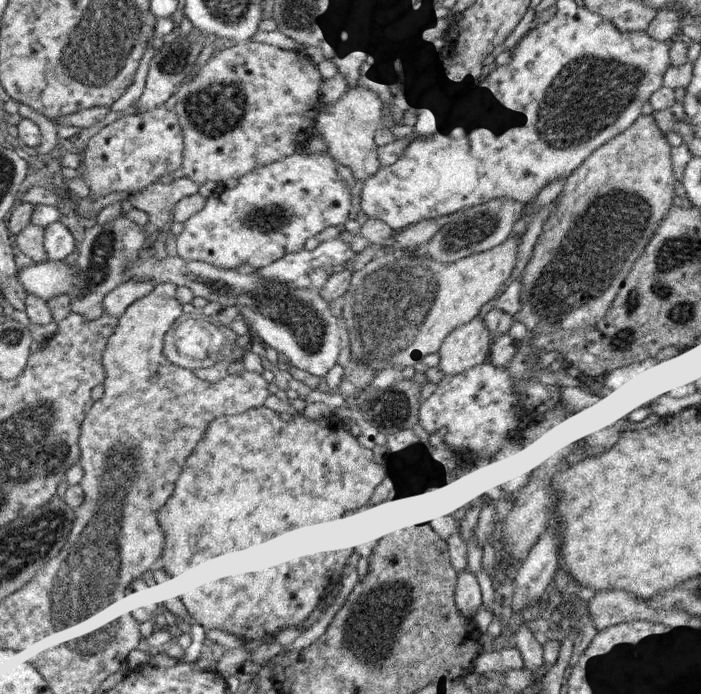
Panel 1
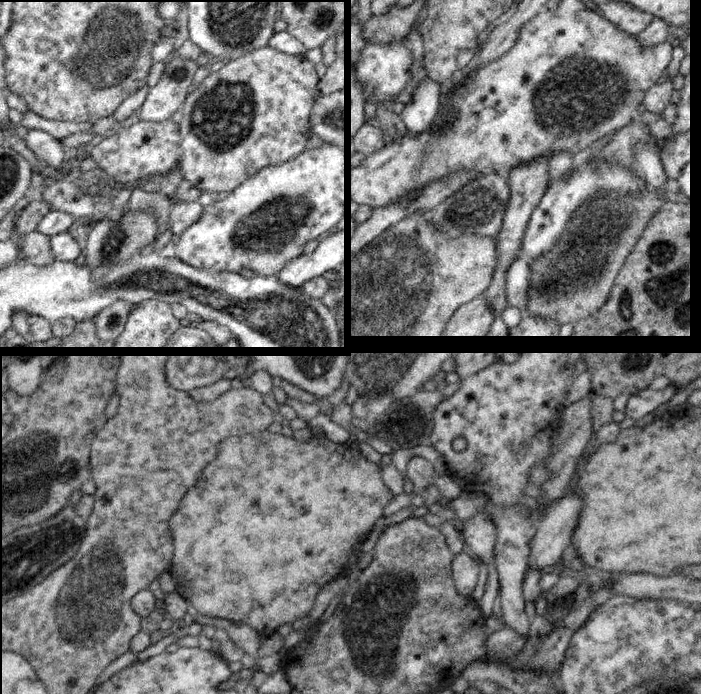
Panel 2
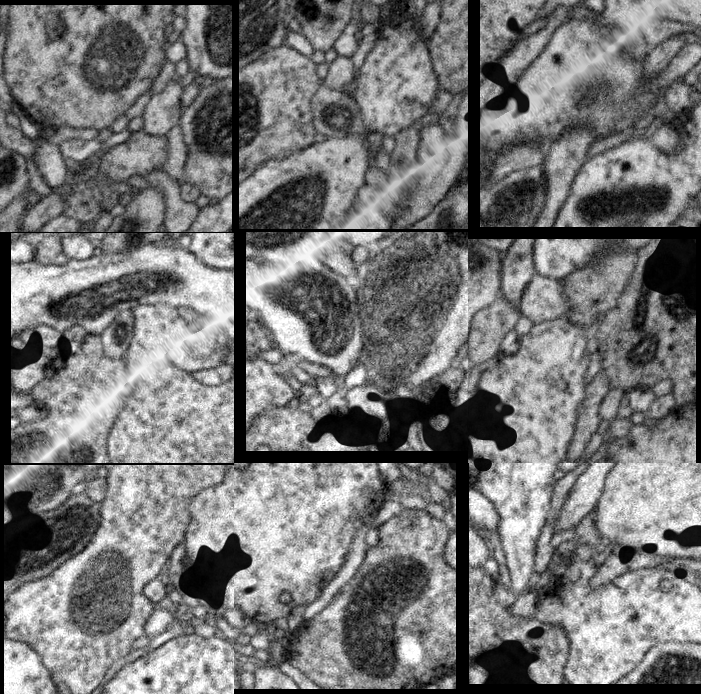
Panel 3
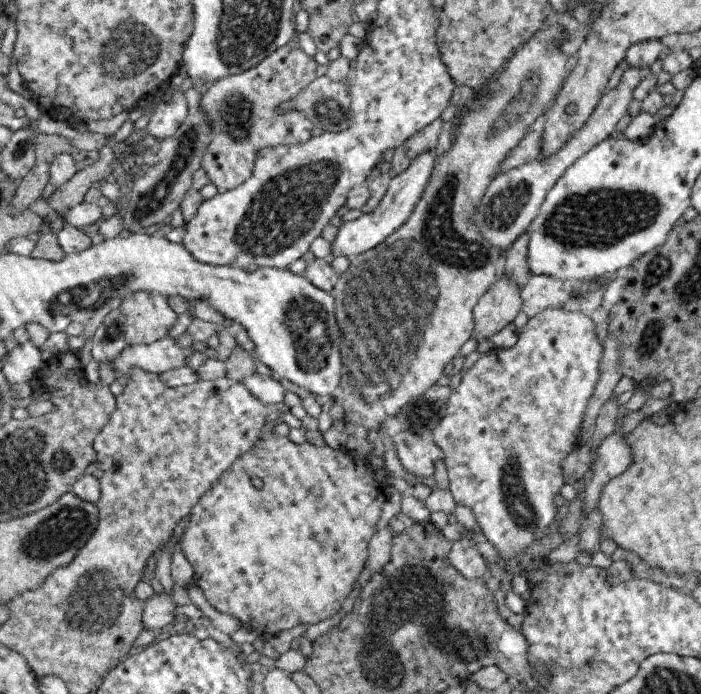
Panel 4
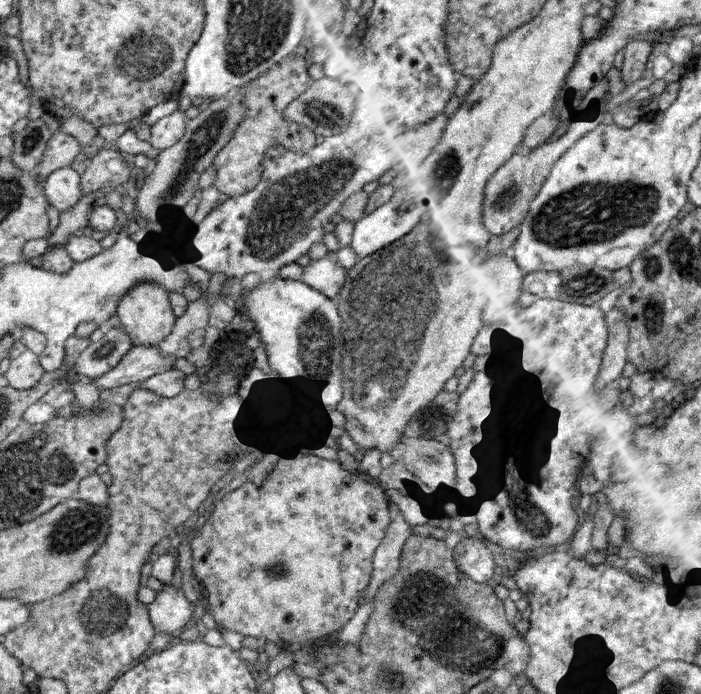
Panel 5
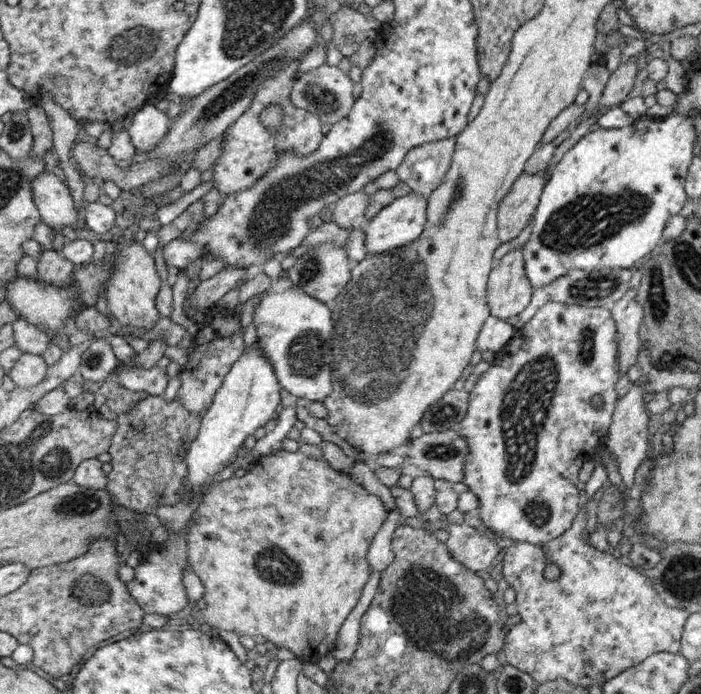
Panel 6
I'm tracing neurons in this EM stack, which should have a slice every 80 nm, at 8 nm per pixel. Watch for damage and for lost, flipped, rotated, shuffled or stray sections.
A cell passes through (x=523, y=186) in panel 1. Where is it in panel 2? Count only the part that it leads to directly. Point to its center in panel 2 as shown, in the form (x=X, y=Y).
(x=571, y=78)

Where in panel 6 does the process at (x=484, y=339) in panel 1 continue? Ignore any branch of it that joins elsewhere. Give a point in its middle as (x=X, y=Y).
(x=508, y=293)

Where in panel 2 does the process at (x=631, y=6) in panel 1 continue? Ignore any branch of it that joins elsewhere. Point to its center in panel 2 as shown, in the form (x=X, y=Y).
(x=625, y=20)

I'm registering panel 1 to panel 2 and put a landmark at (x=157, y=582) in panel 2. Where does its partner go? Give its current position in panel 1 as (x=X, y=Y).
(x=154, y=576)

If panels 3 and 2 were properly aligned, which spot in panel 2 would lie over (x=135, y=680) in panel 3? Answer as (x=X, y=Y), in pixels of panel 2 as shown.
(x=126, y=692)

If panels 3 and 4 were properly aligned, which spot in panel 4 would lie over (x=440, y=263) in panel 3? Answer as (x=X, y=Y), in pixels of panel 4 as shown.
(x=422, y=280)

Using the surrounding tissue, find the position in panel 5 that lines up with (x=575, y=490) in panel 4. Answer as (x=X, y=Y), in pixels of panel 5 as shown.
(x=579, y=496)

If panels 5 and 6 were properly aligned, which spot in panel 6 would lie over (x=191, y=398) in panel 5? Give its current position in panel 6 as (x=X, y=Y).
(x=179, y=394)

